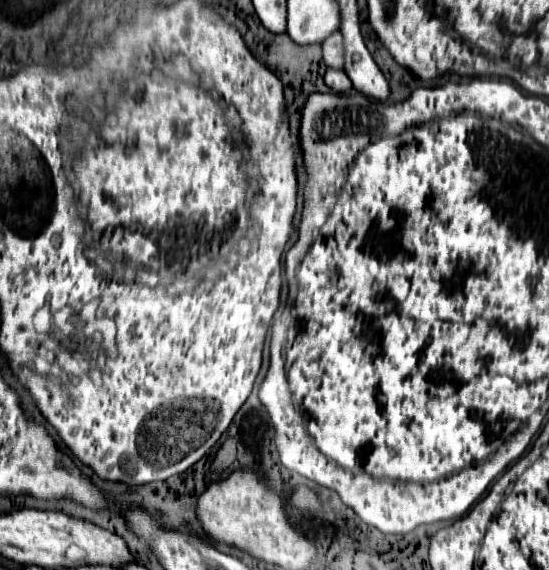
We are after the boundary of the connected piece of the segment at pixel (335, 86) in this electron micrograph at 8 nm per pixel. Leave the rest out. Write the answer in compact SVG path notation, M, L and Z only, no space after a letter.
M327 68L325 84L335 92L347 92L351 88L351 82L349 82L347 74L343 70L333 70L333 68Z

